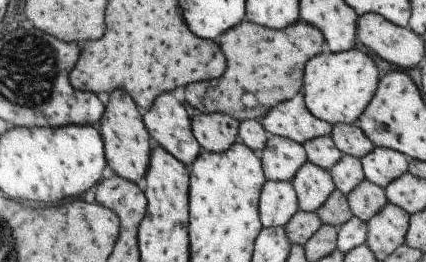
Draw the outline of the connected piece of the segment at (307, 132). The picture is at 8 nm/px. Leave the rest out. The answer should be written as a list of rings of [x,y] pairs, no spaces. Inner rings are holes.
[[[303,91],[271,108],[259,120],[269,135],[283,136],[300,144],[332,133],[328,121],[315,117],[307,109]]]

